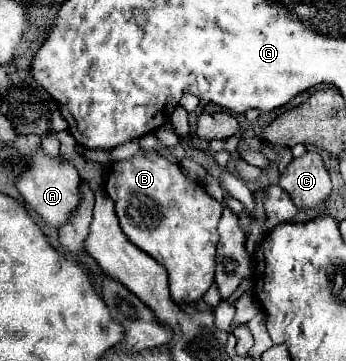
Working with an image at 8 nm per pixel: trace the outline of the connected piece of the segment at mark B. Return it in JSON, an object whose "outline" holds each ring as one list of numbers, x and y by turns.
{"outline":[[139,152,131,160,115,162,105,180,105,192,115,202,125,236,165,266,171,298,177,304,201,300,213,284,215,248,219,242,217,222,223,204,211,198,201,182,185,178,177,164,165,160,157,152]]}

